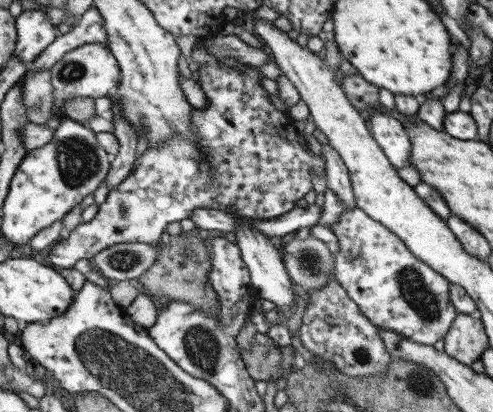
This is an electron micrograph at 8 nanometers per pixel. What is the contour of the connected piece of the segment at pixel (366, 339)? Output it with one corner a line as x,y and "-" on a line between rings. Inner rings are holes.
331,279
320,289
306,291
309,302
304,308
298,330
301,346
347,376
385,372
390,363
390,354
385,350
378,328
361,314
358,306
346,295
345,289

